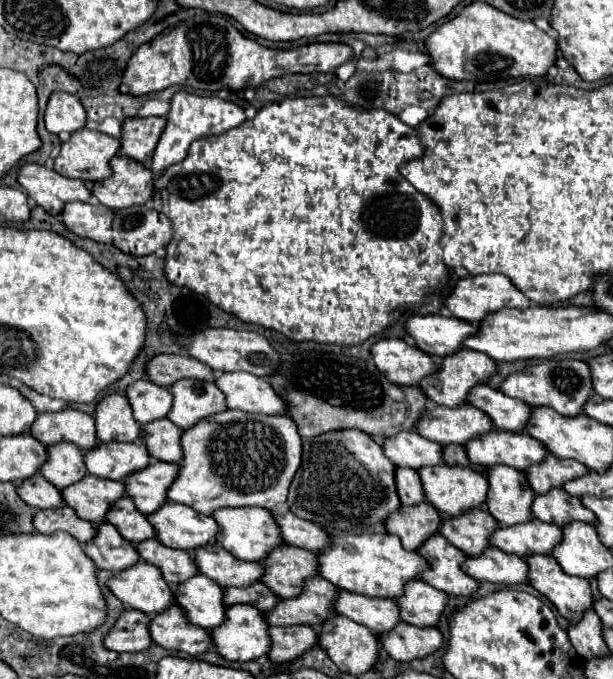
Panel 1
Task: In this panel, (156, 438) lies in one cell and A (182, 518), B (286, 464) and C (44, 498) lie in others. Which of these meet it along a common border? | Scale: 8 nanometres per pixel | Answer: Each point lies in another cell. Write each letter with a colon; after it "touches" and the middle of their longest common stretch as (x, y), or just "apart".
A: apart
B: touches (180, 448)
C: apart

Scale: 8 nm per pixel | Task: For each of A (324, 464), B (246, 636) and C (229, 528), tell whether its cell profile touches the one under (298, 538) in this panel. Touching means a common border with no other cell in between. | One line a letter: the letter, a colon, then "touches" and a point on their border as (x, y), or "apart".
A: touches (309, 521)
B: apart
C: touches (277, 527)

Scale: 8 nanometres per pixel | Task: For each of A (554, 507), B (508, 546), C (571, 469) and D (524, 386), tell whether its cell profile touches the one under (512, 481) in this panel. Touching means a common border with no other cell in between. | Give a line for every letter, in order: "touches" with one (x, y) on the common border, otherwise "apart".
A: touches (530, 507)
B: touches (515, 523)
C: touches (527, 483)
D: apart

